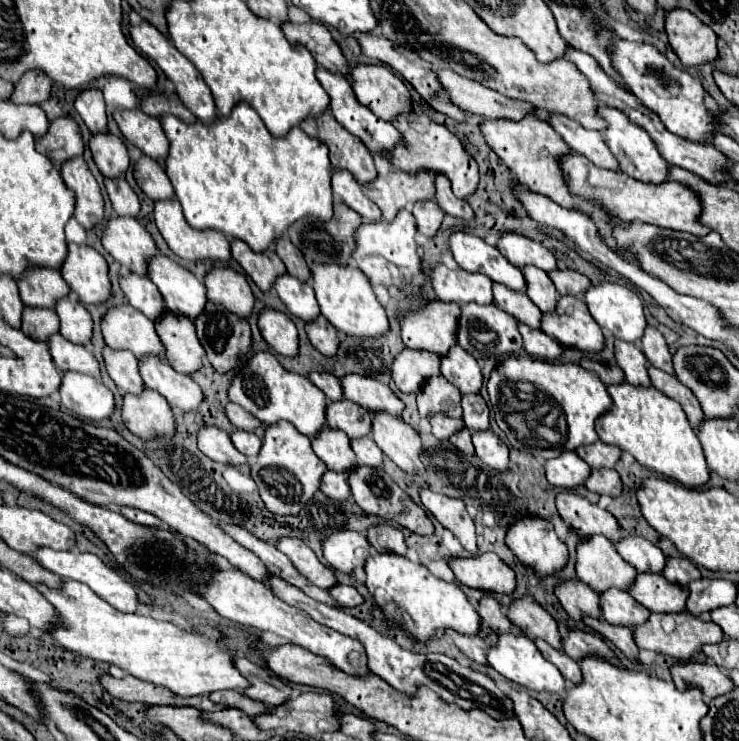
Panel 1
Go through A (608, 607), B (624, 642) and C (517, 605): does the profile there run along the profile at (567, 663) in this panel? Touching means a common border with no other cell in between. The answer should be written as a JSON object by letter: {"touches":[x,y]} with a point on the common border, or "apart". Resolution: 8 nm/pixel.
{"A":"apart","B":"apart","C":{"touches":[547,643]}}

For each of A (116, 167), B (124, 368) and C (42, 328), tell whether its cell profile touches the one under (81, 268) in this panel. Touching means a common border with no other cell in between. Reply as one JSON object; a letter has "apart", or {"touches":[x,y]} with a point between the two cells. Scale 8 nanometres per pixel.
{"A":"apart","B":"apart","C":"apart"}

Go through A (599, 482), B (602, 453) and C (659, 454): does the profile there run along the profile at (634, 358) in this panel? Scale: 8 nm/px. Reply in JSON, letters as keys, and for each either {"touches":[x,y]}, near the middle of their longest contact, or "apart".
{"A":"apart","B":"apart","C":{"touches":[636,385]}}

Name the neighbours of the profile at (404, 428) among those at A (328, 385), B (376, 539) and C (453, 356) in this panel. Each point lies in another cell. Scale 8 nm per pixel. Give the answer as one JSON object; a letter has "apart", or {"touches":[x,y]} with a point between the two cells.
{"A":"apart","B":"apart","C":"apart"}

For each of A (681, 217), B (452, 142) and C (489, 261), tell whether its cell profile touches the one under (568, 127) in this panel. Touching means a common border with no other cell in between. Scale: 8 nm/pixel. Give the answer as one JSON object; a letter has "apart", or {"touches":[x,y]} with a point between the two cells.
{"A":{"touches":[594,163]},"B":"apart","C":"apart"}

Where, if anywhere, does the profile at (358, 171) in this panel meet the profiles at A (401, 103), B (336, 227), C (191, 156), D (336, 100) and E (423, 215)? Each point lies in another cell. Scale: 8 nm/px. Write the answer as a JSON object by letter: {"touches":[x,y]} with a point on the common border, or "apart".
{"A":"apart","B":"apart","C":{"touches":[319,141]},"D":{"touches":[351,133]},"E":"apart"}

